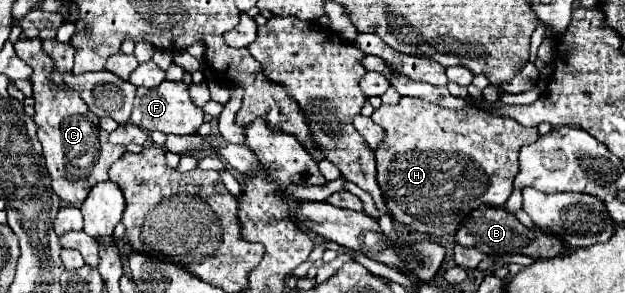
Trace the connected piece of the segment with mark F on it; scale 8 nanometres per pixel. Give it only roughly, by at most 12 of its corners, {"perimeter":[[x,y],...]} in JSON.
{"perimeter":[[184,82],[136,90],[130,122],[194,134],[204,122]]}

